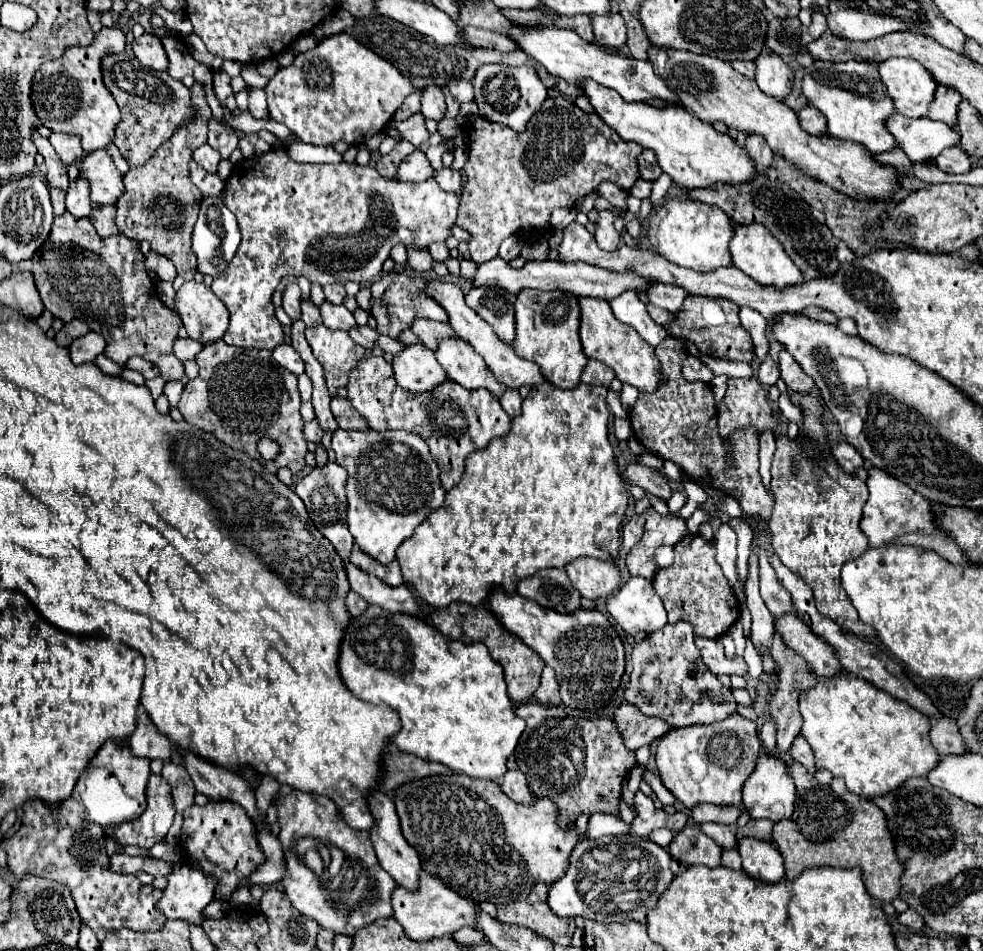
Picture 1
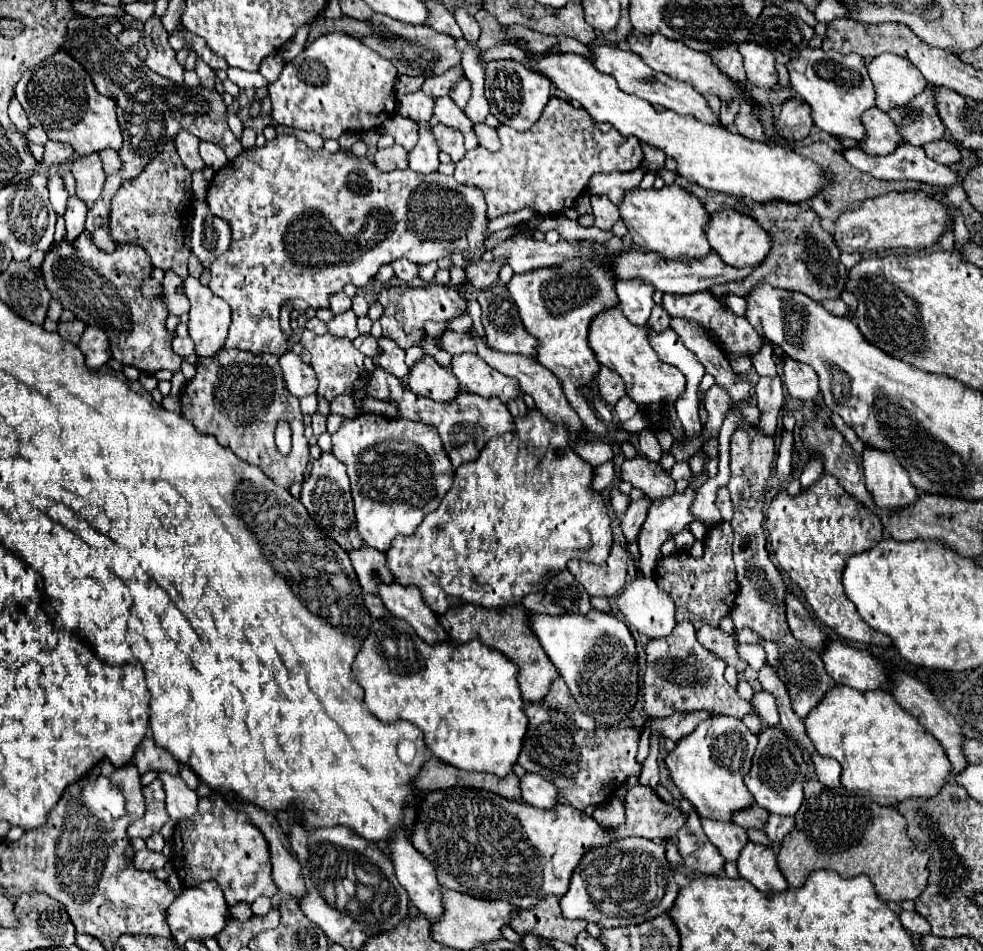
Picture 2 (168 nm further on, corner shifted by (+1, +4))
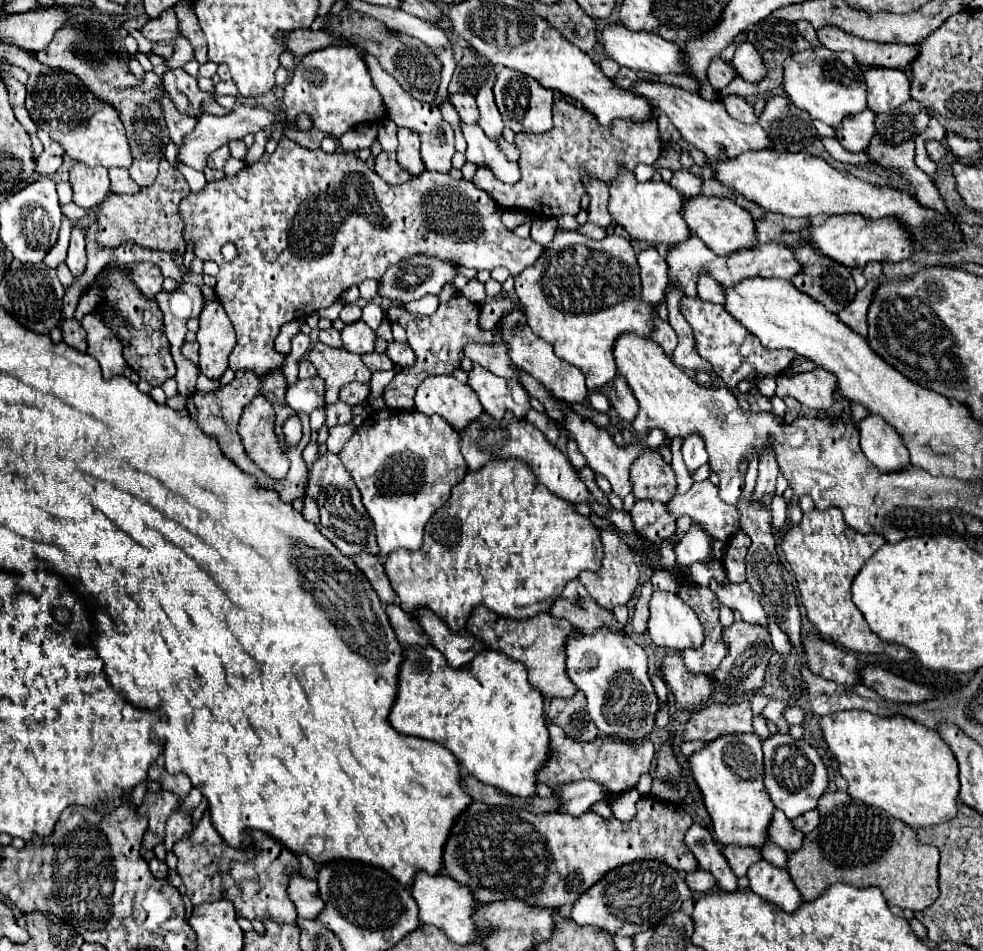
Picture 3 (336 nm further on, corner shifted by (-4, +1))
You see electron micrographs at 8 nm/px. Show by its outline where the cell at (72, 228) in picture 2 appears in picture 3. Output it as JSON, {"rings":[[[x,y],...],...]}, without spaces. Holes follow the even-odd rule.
{"rings":[[[72,228],[72,238],[70,238],[70,248],[68,248],[68,258],[66,258],[66,266],[70,268],[72,276],[78,278],[84,268],[86,268],[86,252],[84,252],[84,246],[86,246],[86,240],[84,240],[84,232],[78,230],[78,228]]]}

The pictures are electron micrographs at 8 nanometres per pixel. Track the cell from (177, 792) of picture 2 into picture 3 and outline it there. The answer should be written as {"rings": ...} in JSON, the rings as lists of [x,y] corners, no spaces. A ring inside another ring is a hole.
{"rings":[[[176,810],[168,822],[166,822],[166,838],[164,838],[164,846],[168,852],[172,852],[172,846],[182,840],[188,838],[192,832],[192,824],[190,824],[190,816],[184,816],[182,810]]]}

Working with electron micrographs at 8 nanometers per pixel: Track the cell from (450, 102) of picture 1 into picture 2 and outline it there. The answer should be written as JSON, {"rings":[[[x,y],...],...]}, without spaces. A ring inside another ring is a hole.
{"rings":[[[453,67],[453,71],[445,71],[445,73],[439,75],[439,77],[425,79],[421,91],[423,91],[425,95],[431,95],[431,97],[445,97],[445,95],[449,95],[453,83],[457,83],[457,79],[461,79],[461,77],[463,77],[461,67]]]}

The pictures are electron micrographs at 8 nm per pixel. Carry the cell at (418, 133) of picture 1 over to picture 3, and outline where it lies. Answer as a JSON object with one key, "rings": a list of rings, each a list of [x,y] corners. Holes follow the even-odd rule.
{"rings":[[[400,128],[398,130],[398,150],[396,150],[396,158],[398,164],[404,172],[408,172],[410,176],[420,176],[424,172],[424,162],[420,158],[420,140],[418,134],[414,130],[408,128]]]}

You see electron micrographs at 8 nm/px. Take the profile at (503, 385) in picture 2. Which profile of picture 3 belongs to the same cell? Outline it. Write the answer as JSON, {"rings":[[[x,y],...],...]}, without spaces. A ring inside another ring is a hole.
{"rings":[[[476,364],[468,374],[468,384],[478,394],[484,412],[496,420],[502,420],[506,412],[512,412],[516,418],[524,418],[530,410],[530,396],[520,380],[500,378]]]}

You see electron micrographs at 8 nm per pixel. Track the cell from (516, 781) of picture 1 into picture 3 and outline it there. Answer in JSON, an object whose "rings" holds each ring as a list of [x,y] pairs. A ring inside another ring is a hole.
{"rings":[[[578,780],[578,782],[570,782],[570,786],[562,786],[562,790],[554,790],[556,798],[562,798],[562,812],[568,812],[572,816],[580,816],[588,810],[592,810],[592,806],[596,802],[608,802],[610,800],[610,792],[594,782],[594,780]]]}

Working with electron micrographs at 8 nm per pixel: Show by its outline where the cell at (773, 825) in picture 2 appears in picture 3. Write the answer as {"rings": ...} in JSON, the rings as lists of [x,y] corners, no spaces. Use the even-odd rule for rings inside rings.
{"rings":[[[812,810],[812,812],[806,812],[806,814],[798,816],[792,824],[794,824],[796,830],[808,834],[808,832],[812,832],[818,826],[818,822],[820,822],[820,812],[818,810]]]}

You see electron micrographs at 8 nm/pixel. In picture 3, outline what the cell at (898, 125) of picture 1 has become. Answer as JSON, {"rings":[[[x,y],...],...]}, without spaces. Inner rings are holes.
{"rings":[[[870,108],[846,116],[842,120],[842,126],[834,130],[836,140],[850,152],[862,152],[870,140],[870,134],[874,134],[874,116],[876,114]]]}

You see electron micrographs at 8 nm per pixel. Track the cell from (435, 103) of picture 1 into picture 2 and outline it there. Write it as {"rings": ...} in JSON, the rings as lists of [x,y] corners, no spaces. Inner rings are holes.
{"rings":[[[439,97],[439,99],[435,99],[433,115],[435,115],[441,123],[445,123],[445,125],[449,125],[449,127],[453,127],[453,129],[459,129],[459,131],[465,135],[464,147],[466,151],[477,147],[477,137],[475,137],[475,133],[473,133],[473,125],[471,125],[469,119],[465,117],[465,113],[453,103],[451,97]]]}

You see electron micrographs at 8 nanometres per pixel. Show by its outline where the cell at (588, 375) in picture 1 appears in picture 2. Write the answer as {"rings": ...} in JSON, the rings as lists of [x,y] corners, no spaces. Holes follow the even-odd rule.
{"rings":[[[601,365],[599,373],[597,373],[593,379],[595,379],[597,385],[599,385],[601,397],[603,397],[609,405],[615,405],[615,403],[619,401],[619,397],[625,395],[625,383],[623,383],[623,379],[621,379],[615,371],[611,371],[611,369],[607,369],[607,367]]]}

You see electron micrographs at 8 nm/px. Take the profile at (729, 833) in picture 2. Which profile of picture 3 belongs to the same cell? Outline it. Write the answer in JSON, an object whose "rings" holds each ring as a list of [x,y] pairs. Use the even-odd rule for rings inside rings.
{"rings":[[[740,846],[724,848],[724,856],[736,876],[746,876],[748,868],[758,860],[762,860],[762,854],[758,848],[740,848]]]}

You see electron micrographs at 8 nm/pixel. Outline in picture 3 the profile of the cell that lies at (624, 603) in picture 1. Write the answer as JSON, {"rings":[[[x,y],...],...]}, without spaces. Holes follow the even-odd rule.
{"rings":[[[672,592],[652,594],[648,634],[654,646],[678,652],[686,648],[700,648],[704,642],[704,628],[696,614]]]}

